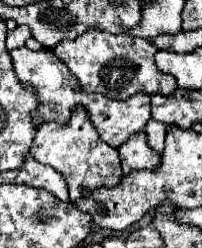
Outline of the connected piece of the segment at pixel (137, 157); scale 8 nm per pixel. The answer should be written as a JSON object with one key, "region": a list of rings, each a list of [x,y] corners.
{"region":[[[145,130],[133,134],[125,144],[119,148],[121,154],[121,168],[123,176],[127,176],[133,170],[157,170],[161,164],[161,152],[155,152],[147,144],[147,134]]]}

